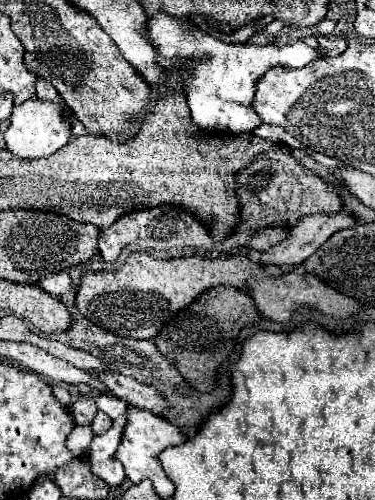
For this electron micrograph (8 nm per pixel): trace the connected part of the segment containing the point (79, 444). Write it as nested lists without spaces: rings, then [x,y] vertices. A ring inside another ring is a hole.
[[[76,425],[76,427],[72,429],[66,445],[68,445],[68,449],[70,449],[76,457],[82,457],[82,455],[86,453],[86,447],[90,447],[90,439],[92,439],[92,437],[94,437],[94,433],[90,431],[88,425],[86,425],[86,427]]]

